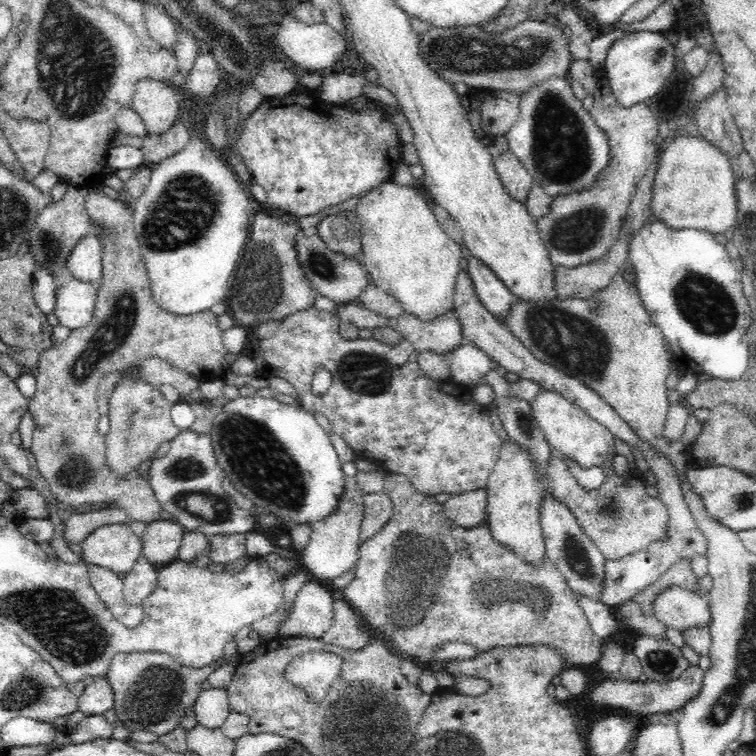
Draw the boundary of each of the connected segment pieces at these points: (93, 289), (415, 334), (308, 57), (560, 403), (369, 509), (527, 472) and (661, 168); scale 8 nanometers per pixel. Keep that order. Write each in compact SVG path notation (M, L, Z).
M66 278L64 282L60 282L54 308L54 316L58 318L60 326L72 332L90 324L98 302L98 292L100 284L78 282L74 278Z
M454 310L442 314L434 322L422 322L418 316L402 314L396 328L404 340L408 340L418 354L436 352L448 354L464 344L464 328Z
M284 16L280 20L280 28L276 30L276 40L278 40L278 46L284 50L284 54L308 72L314 72L320 68L326 70L326 68L334 66L338 62L338 58L346 52L346 44L350 42L344 34L340 34L328 22L304 24L304 22L296 20L294 16Z
M542 390L530 404L532 404L532 410L534 410L536 422L544 430L546 440L552 446L552 450L558 450L562 456L578 462L580 468L590 470L590 468L596 466L600 470L610 458L614 462L614 458L618 456L616 436L606 426L602 426L598 420L586 416L584 410L580 410L576 404L572 404L562 394Z
M388 492L364 494L364 500L366 500L366 518L362 522L360 544L364 544L370 536L374 536L378 530L382 530L394 514L394 502L388 496Z
M506 438L486 490L488 490L488 518L484 524L492 530L490 534L494 536L494 540L512 548L524 562L530 562L532 566L540 564L542 558L546 556L546 540L540 524L540 510L546 500L548 486L546 474L542 474L534 456L512 438Z
M690 134L674 138L662 146L660 162L652 182L650 216L670 230L700 230L706 234L724 234L736 224L736 162L722 156L712 144Z

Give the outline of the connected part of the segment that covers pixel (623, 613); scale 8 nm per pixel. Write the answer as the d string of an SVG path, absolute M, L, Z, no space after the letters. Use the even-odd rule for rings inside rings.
M626 600L626 602L620 602L618 606L614 606L614 610L618 612L618 620L620 620L622 626L636 630L640 636L664 638L666 626L660 620L656 620L654 616L644 614L644 610L640 608L638 602Z

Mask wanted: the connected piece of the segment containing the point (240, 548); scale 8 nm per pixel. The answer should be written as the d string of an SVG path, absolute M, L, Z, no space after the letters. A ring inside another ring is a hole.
M216 534L210 540L208 560L210 564L234 564L242 556L248 556L246 534Z

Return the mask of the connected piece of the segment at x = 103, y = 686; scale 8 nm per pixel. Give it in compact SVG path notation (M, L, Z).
M94 678L94 682L86 686L84 694L78 698L78 712L82 712L86 718L100 716L110 708L114 708L114 704L116 698L108 678Z

